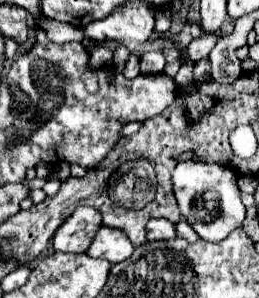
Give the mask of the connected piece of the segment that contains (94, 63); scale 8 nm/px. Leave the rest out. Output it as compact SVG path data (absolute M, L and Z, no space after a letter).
M95 45L93 51L91 51L91 67L99 69L99 67L105 67L107 63L109 63L109 65L113 63L113 51L107 49L107 47Z

